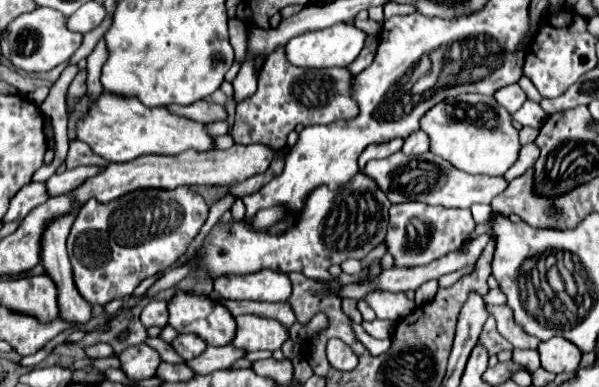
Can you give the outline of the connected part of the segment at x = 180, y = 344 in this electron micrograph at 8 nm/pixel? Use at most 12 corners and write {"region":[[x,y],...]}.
{"region":[[178,335],[172,349],[190,361],[200,355],[206,343],[198,335]]}

